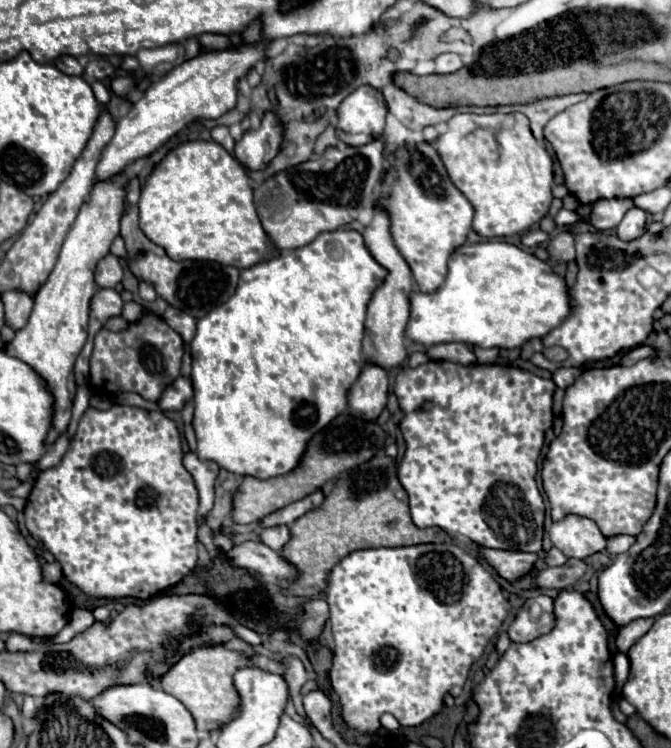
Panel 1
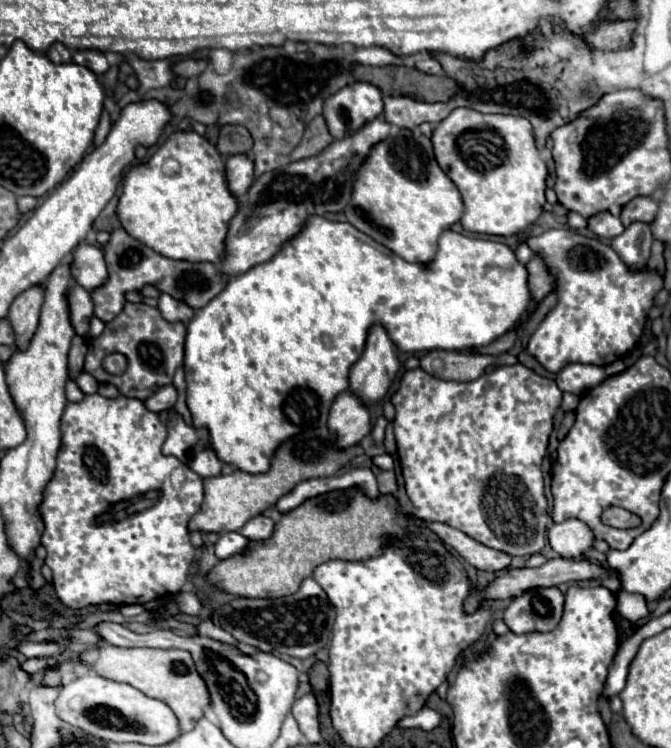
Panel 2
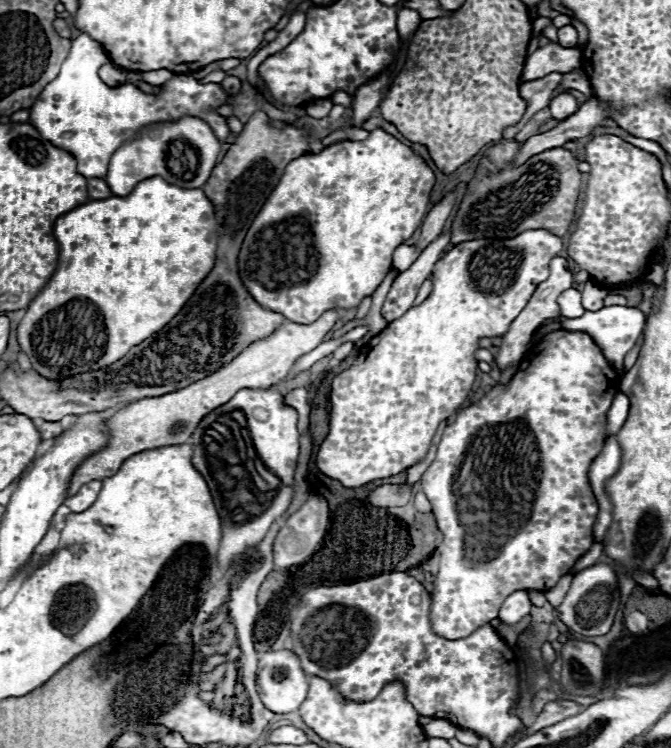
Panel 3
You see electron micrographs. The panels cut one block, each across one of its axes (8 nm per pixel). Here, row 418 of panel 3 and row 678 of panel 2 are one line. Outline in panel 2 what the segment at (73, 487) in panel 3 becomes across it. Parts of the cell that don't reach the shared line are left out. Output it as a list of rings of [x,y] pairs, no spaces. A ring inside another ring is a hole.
[[[104,644],[96,648],[96,660],[86,662],[84,656],[78,656],[82,664],[96,670],[100,676],[130,684],[144,692],[150,698],[156,698],[170,706],[170,710],[178,718],[178,726],[182,732],[194,728],[196,720],[204,714],[204,708],[210,704],[210,696],[206,692],[206,684],[194,670],[194,662],[186,650],[160,650],[160,648],[118,648]]]

